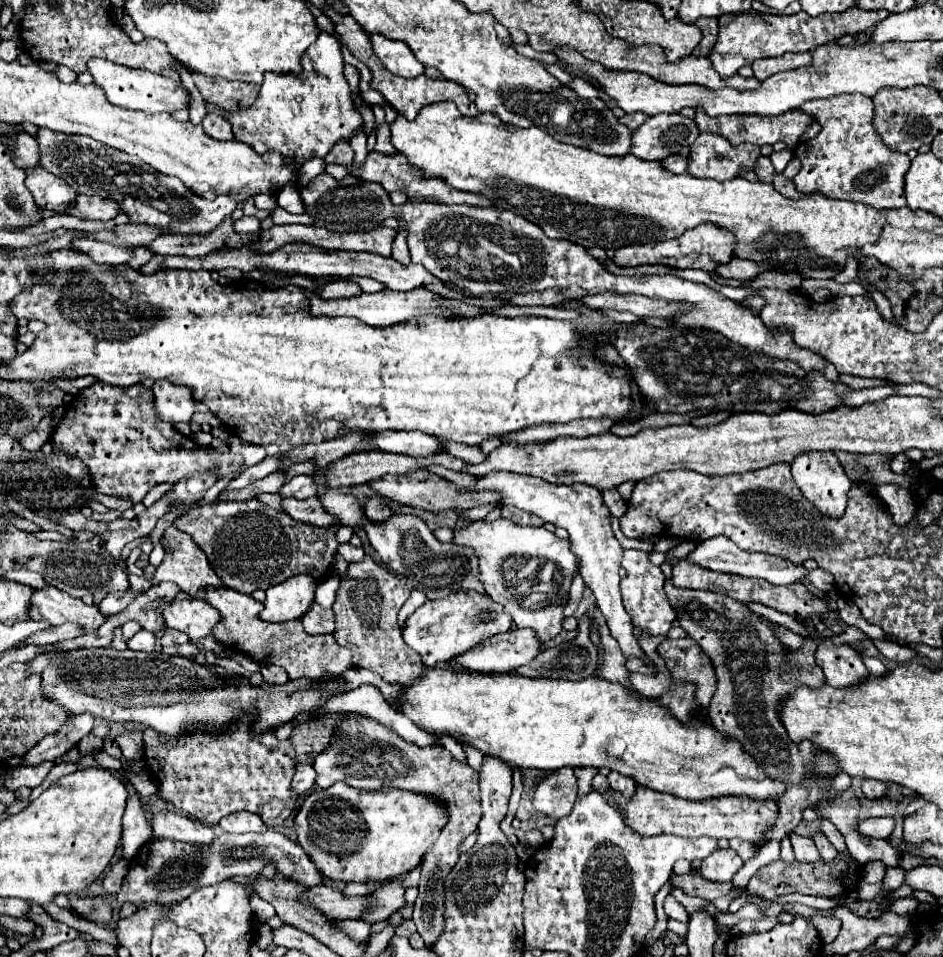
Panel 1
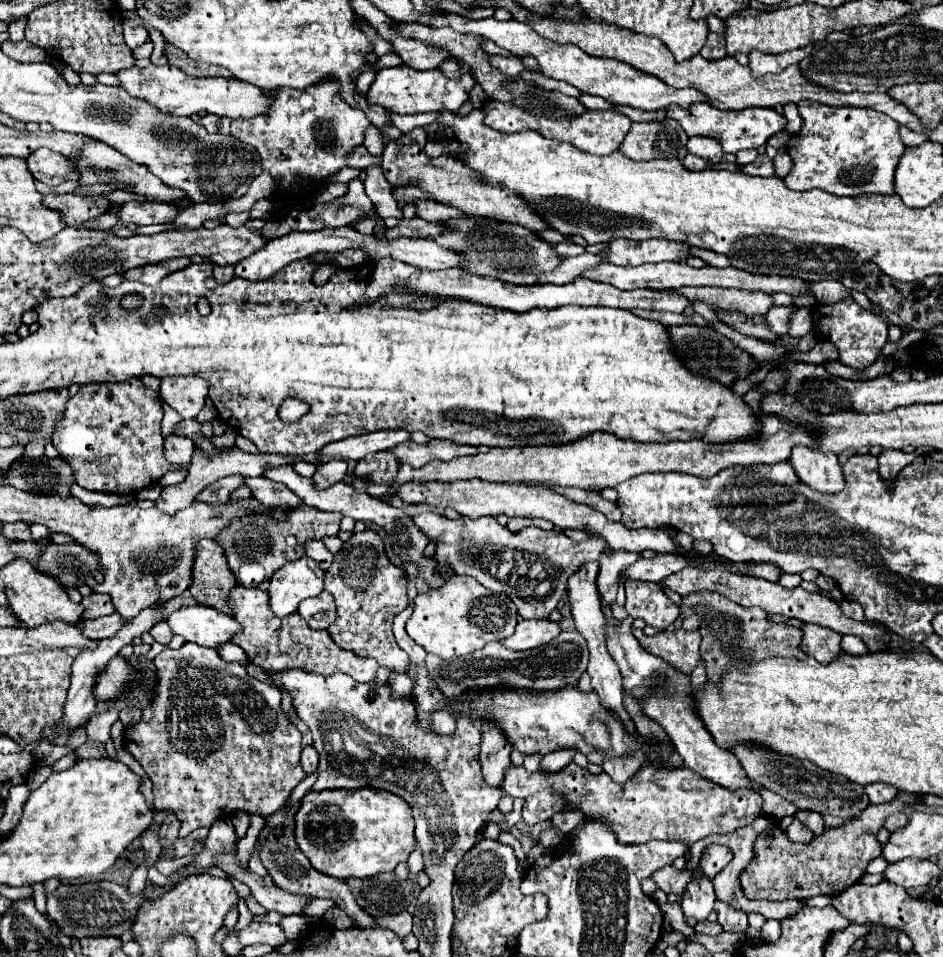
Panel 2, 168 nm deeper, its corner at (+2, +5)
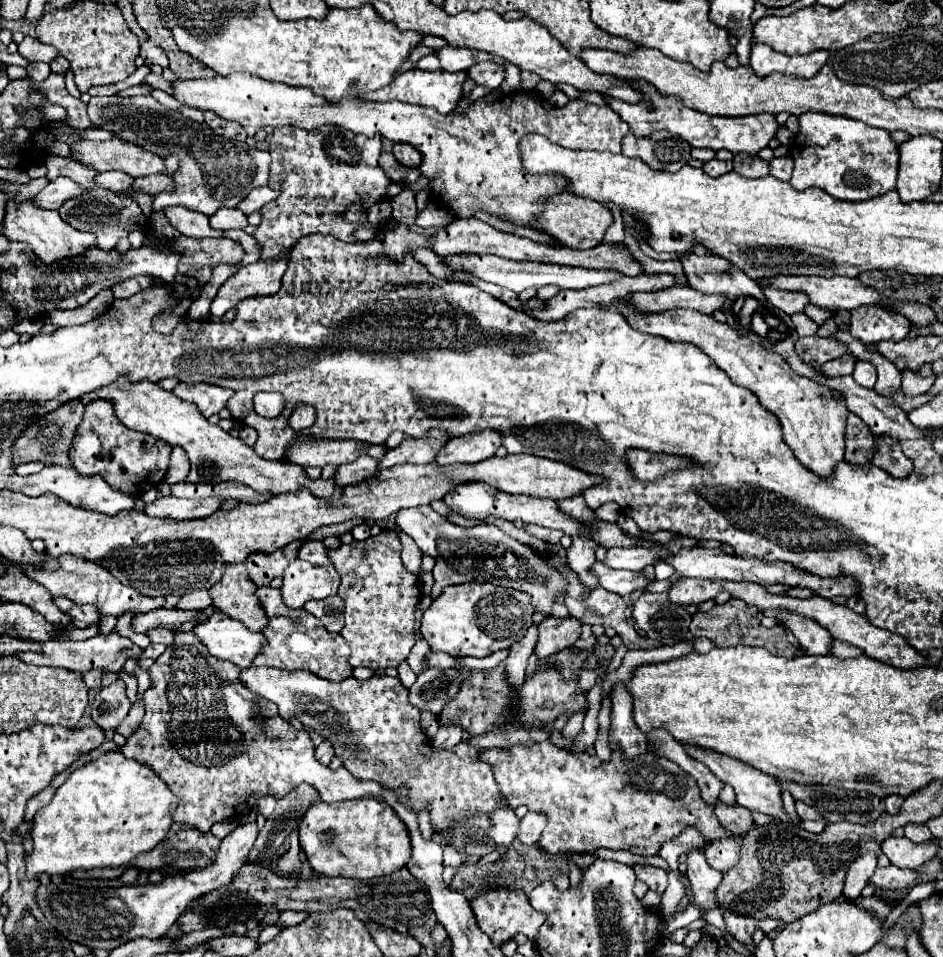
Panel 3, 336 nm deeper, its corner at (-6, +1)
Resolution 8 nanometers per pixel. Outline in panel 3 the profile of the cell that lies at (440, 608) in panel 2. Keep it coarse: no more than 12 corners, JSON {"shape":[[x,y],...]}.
{"shape":[[451,585],[421,635],[453,657],[521,641],[535,609],[525,591]]}

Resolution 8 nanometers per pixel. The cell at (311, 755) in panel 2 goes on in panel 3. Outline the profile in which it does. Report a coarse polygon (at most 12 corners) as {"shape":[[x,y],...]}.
{"shape":[[323,741],[317,747],[317,759],[323,765],[329,765],[335,755],[333,745]]}

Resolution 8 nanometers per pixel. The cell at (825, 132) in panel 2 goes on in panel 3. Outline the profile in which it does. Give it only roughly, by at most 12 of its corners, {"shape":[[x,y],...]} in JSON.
{"shape":[[805,113],[793,189],[841,201],[895,189],[889,133]]}

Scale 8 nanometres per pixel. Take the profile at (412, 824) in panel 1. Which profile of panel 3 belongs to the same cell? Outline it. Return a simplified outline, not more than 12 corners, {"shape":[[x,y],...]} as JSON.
{"shape":[[375,797],[319,801],[299,843],[325,877],[409,861],[405,825]]}

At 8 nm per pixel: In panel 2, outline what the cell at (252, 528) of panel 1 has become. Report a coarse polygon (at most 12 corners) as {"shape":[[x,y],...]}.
{"shape":[[253,497],[215,537],[241,587],[339,533],[339,513],[299,505],[275,519]]}

